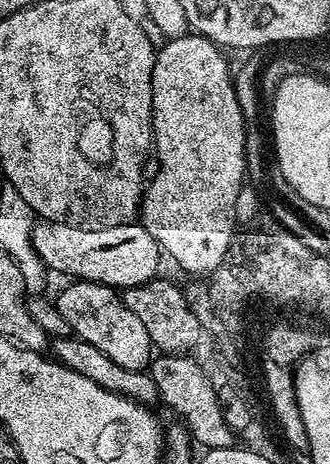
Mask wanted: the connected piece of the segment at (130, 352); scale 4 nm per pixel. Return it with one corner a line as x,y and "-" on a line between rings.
74,280
69,284
71,286
64,287
59,294
56,294
58,311
60,316
64,316
67,327
88,344
100,348
104,356
116,360
120,368
146,370
152,361
155,349
150,343
144,324
140,324
132,308
124,304
121,293
113,286
104,285
103,282

